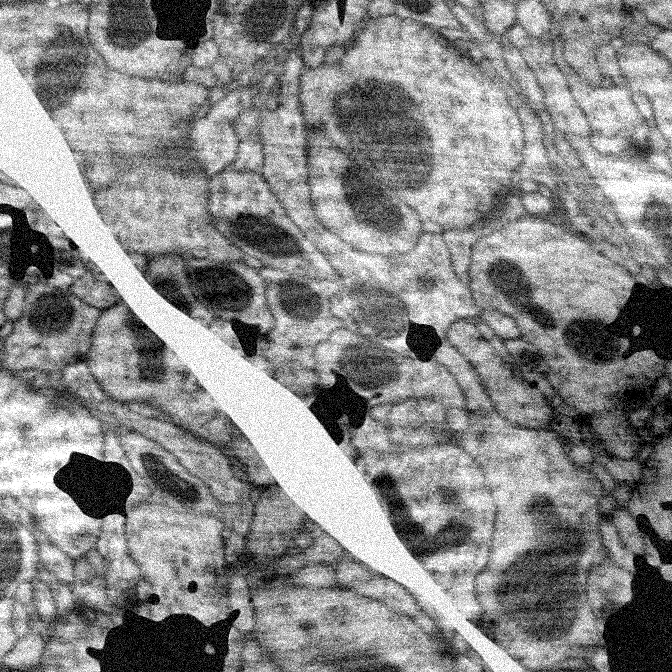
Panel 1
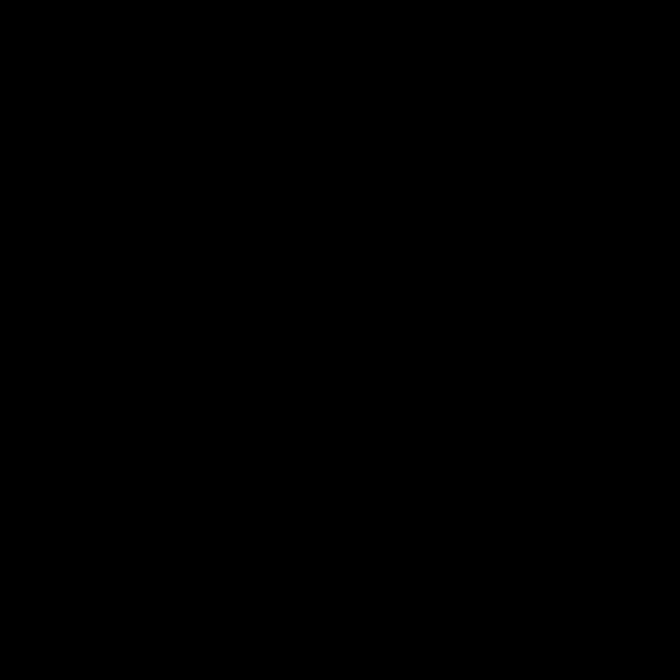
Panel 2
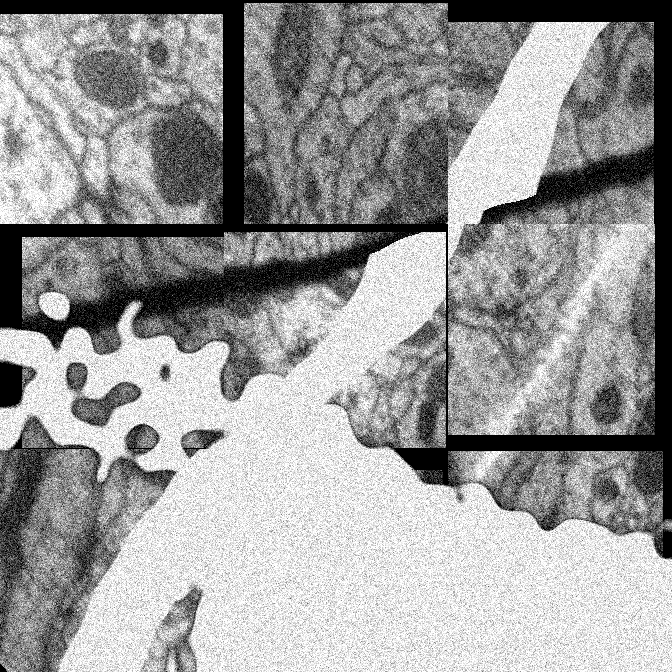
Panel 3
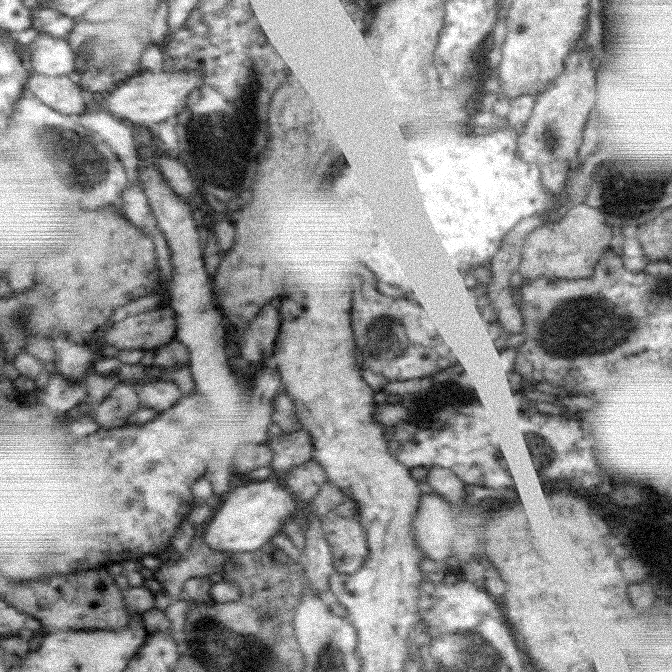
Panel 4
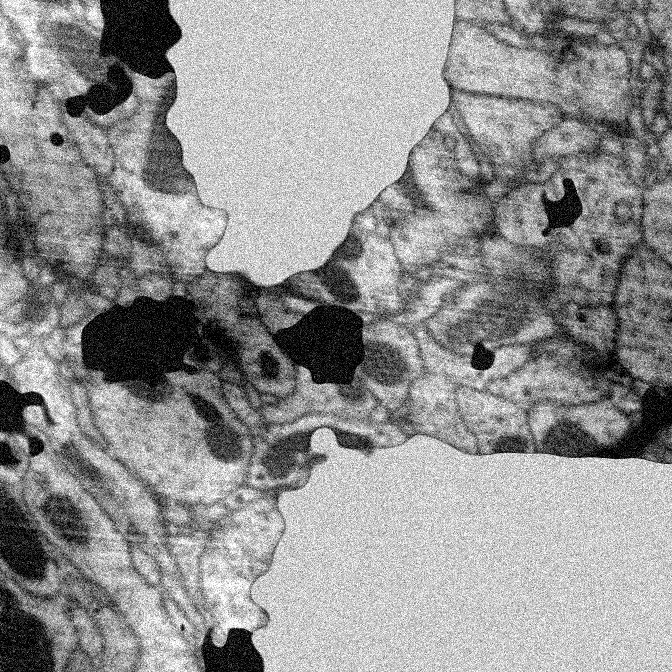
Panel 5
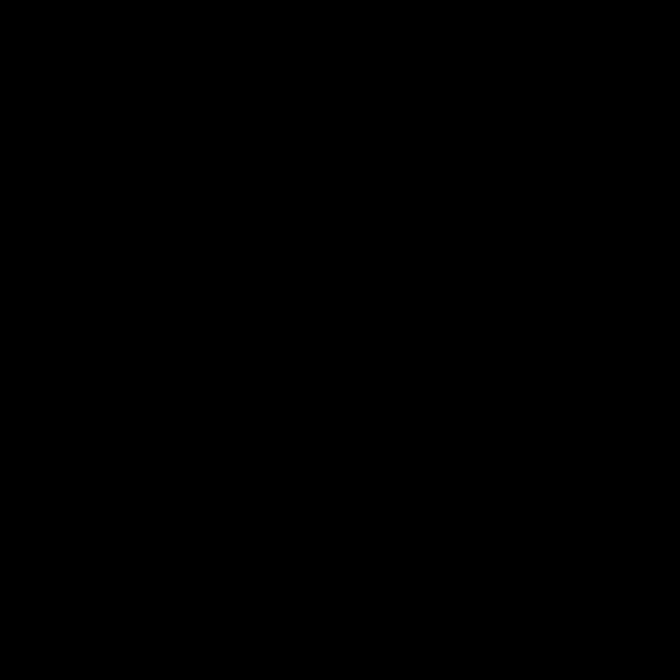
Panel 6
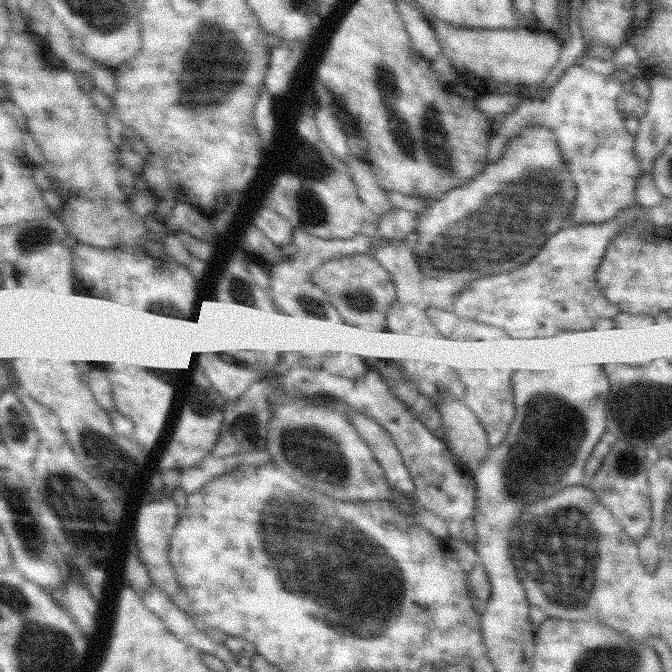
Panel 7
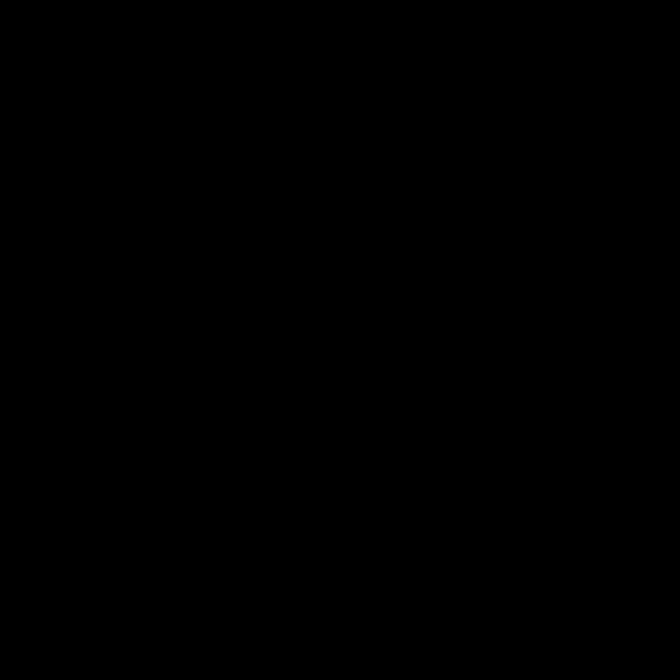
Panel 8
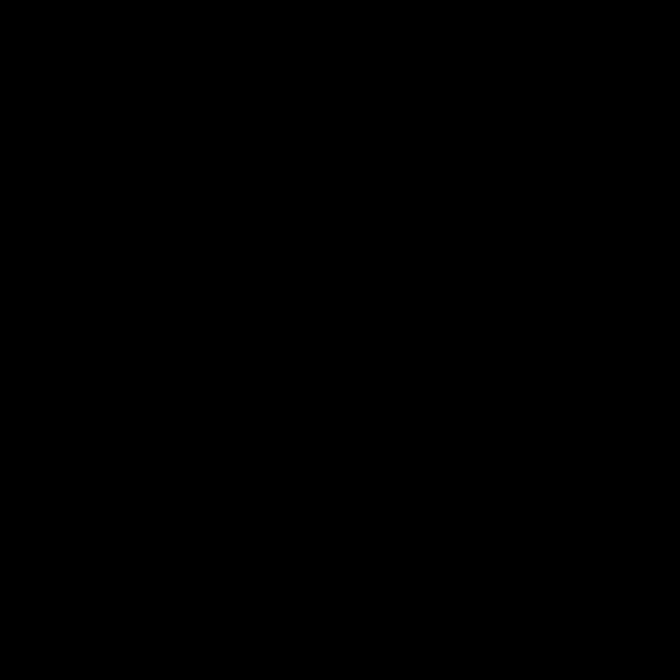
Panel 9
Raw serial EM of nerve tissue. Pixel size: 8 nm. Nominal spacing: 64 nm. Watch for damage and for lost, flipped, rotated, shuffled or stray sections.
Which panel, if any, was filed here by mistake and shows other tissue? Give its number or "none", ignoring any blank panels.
4

